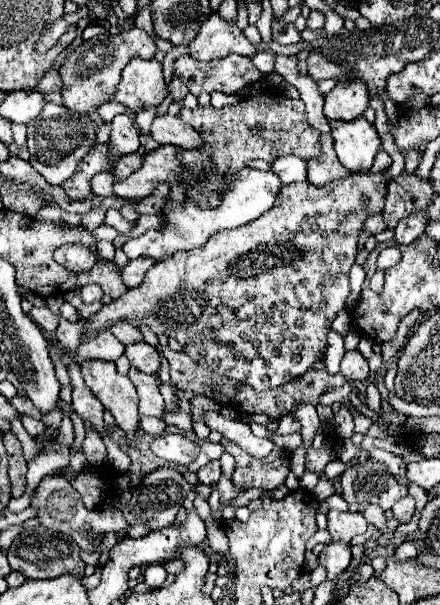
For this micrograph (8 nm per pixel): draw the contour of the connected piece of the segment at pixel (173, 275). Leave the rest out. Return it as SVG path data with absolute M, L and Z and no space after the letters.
M387 168L381 172L351 172L347 178L341 180L333 180L331 184L325 186L313 186L309 182L295 182L295 184L287 184L279 190L279 196L273 204L271 210L267 210L263 216L259 216L257 220L235 228L235 230L227 230L227 232L219 232L217 236L211 236L209 242L201 248L189 250L189 252L175 252L171 258L165 258L163 262L157 262L155 266L151 266L143 278L143 282L137 288L129 288L123 298L113 300L111 304L103 306L93 318L87 320L87 326L83 330L83 336L95 336L95 332L103 332L109 330L111 324L115 324L117 320L123 320L127 324L133 326L147 326L149 330L153 330L157 336L171 336L175 338L183 350L195 360L195 362L203 362L203 366L211 368L213 372L219 372L223 376L231 376L233 380L239 380L243 384L249 384L255 390L267 390L267 388L277 388L281 384L287 384L295 378L299 378L303 372L311 370L313 364L317 360L323 358L325 348L327 348L327 334L331 328L331 322L335 320L335 316L345 308L347 298L351 294L349 288L349 272L351 266L355 264L355 256L357 256L357 236L359 230L363 230L365 220L369 218L369 214L379 214L385 206L385 192L387 192Z

